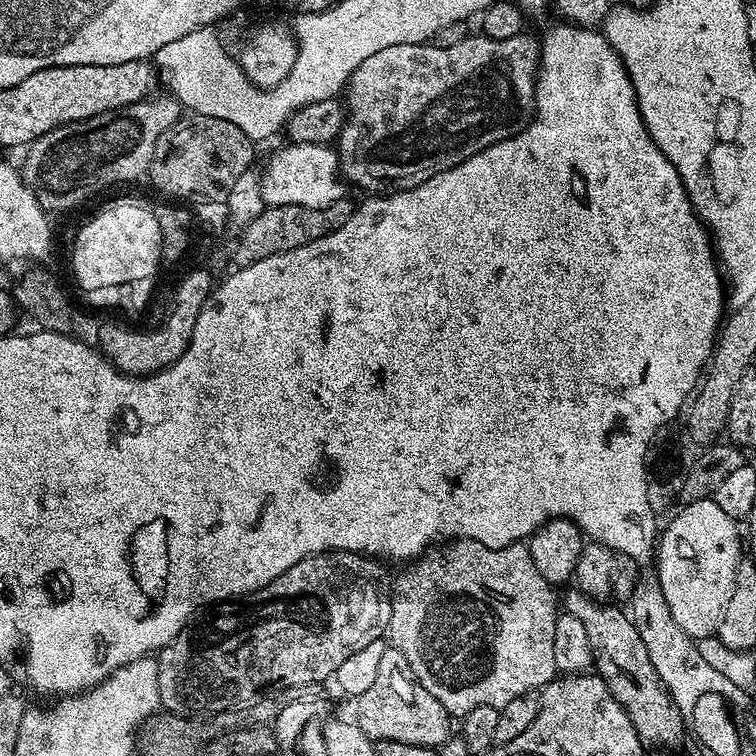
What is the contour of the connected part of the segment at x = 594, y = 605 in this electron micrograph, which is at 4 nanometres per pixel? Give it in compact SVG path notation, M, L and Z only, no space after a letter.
M571 590L562 596L563 611L579 618L590 641L595 675L601 676L610 694L626 710L638 738L648 746L657 744L660 748L672 748L686 729L670 693L664 688L662 678L650 662L646 645L632 623L627 611L611 608L611 603L591 600L586 593Z

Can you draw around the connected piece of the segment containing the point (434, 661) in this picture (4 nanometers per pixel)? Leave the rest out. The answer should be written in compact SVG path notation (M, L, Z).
M455 539L440 547L444 548L436 546L425 552L415 563L408 566L413 568L406 569L397 580L395 577L394 587L391 589L392 613L386 636L391 647L397 648L402 658L406 658L410 670L420 685L430 694L434 694L438 702L442 702L449 716L462 718L477 706L494 706L500 709L506 706L506 702L518 698L518 694L536 692L543 689L551 680L557 679L558 673L554 662L554 622L558 615L558 596L552 593L555 592L553 585L548 584L546 578L542 578L542 574L538 574L538 566L534 566L534 558L530 558L527 543L511 544L505 548L491 548L482 546L482 542L477 540Z

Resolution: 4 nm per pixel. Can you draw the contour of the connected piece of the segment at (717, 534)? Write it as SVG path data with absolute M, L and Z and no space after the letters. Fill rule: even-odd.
M715 499L699 500L693 504L684 504L681 509L681 512L669 522L668 529L666 529L665 532L663 529L658 536L658 557L660 556L660 576L658 572L658 583L660 585L660 592L665 595L666 603L670 606L670 614L674 616L674 620L678 626L685 631L686 635L693 638L710 636L715 633L718 622L722 618L722 610L726 606L728 595L732 589L732 583L736 577L736 568L740 565L742 559L742 553L740 553L740 544L742 548L742 532L741 529L740 532L736 529L739 528L737 521L730 519L730 517L716 505Z

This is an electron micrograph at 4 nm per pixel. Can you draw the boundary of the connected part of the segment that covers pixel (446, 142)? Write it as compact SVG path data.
M470 34L462 42L449 48L437 48L435 43L425 42L423 44L386 46L386 50L378 50L378 54L370 54L370 58L366 58L362 62L362 66L358 66L358 70L352 72L346 85L348 100L346 99L344 125L334 141L336 155L340 158L341 177L349 185L357 184L358 187L365 188L368 191L365 193L368 194L404 192L407 188L413 188L434 178L434 174L438 174L442 170L450 170L462 162L466 162L466 158L478 154L482 149L518 135L534 115L534 81L536 69L540 67L540 46L537 37L528 35L521 34L514 38L495 40L483 34Z

